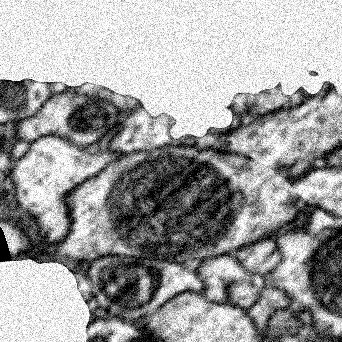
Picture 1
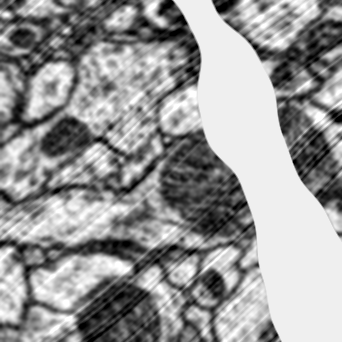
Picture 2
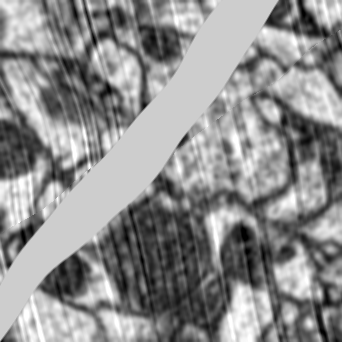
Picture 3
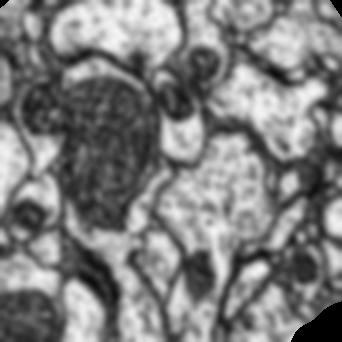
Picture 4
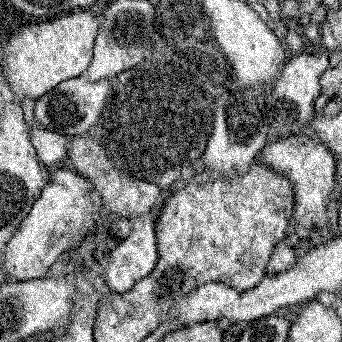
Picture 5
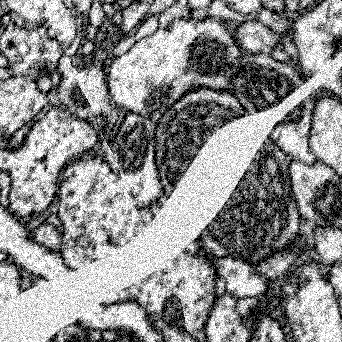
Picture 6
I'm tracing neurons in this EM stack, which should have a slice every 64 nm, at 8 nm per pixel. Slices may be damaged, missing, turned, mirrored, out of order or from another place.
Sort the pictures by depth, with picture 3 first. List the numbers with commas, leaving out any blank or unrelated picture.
3, 5, 6, 4, 2, 1

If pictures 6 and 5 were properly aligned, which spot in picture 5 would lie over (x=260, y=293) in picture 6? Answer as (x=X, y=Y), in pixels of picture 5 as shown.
(x=113, y=211)

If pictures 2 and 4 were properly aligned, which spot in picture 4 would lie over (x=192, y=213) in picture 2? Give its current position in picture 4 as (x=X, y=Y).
(x=99, y=217)

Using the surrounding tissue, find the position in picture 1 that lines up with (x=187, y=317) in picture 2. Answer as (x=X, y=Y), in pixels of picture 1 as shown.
(x=277, y=301)

